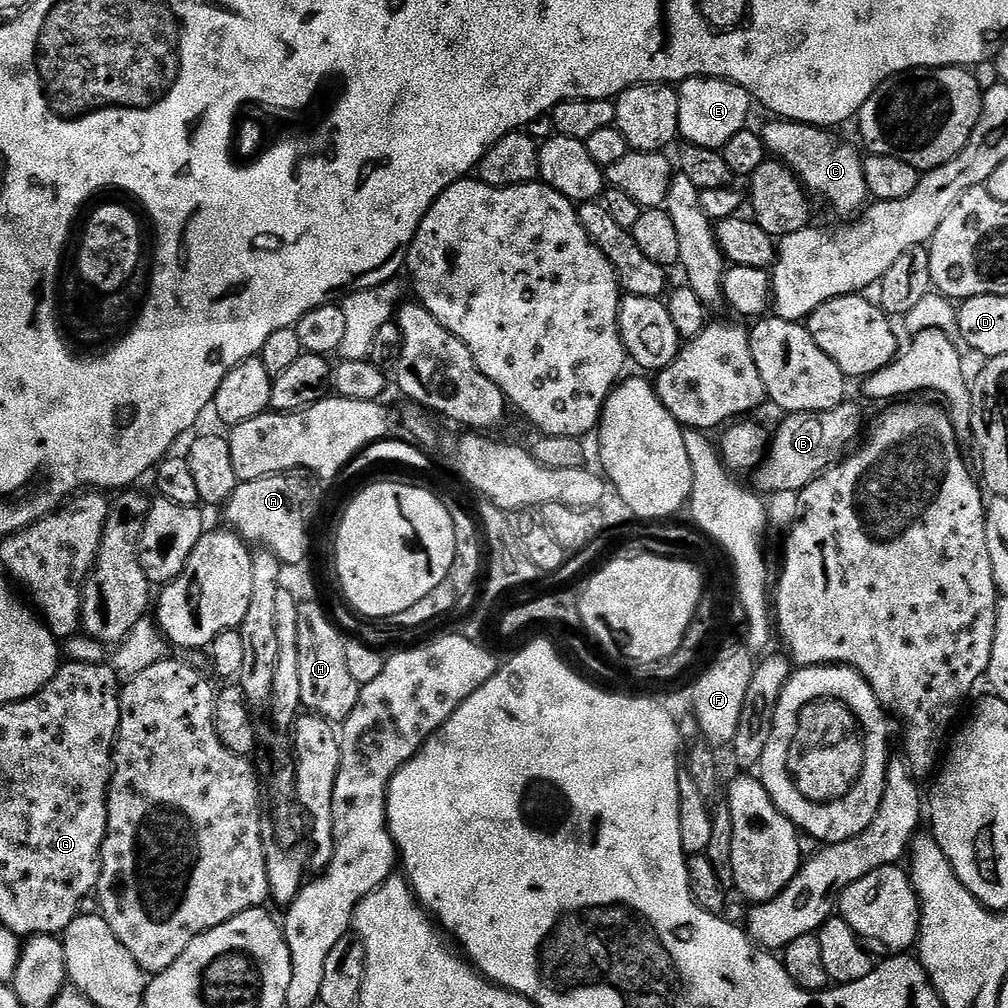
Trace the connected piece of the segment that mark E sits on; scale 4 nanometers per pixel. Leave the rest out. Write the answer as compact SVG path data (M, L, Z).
M695 76L683 80L678 85L679 139L694 146L723 150L726 142L734 138L734 134L749 127L748 115L752 108L754 109L752 97L734 82L719 80L713 76Z

